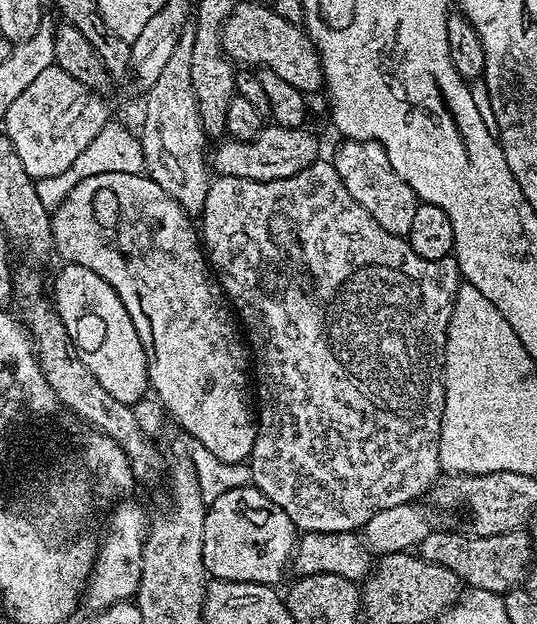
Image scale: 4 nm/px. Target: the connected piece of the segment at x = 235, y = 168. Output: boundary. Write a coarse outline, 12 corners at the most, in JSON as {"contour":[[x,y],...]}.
{"contour":[[265,125],[207,152],[217,176],[278,181],[317,162],[304,127]]}

